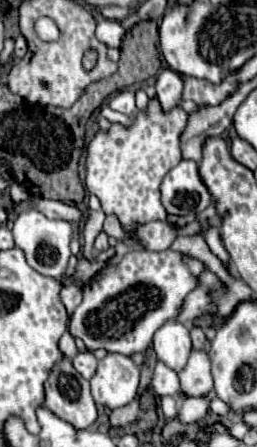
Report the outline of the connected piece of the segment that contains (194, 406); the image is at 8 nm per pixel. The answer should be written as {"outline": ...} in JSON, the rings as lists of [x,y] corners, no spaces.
{"outline":[[[210,391],[204,397],[186,397],[182,393],[176,395],[178,403],[180,403],[180,413],[178,413],[178,421],[182,423],[194,423],[202,417],[206,417],[208,409],[210,409],[210,399],[214,397],[214,391]]]}

